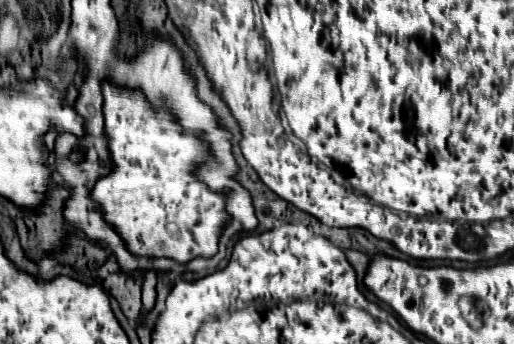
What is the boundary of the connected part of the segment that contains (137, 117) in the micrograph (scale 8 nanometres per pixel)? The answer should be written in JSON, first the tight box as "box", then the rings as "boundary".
{"box":[92,81,228,263],"boundary":[[[104,81],[102,95],[106,135],[114,169],[110,175],[98,179],[96,187],[92,189],[92,199],[100,203],[100,207],[104,209],[106,221],[110,221],[116,227],[120,237],[126,241],[126,247],[134,255],[172,257],[178,263],[188,263],[198,255],[212,257],[218,251],[218,237],[224,223],[228,221],[228,215],[224,211],[224,195],[210,191],[204,183],[192,177],[192,171],[206,159],[206,145],[192,133],[186,135],[182,127],[166,111],[154,111],[154,107],[146,101],[142,91],[120,89]]]}

